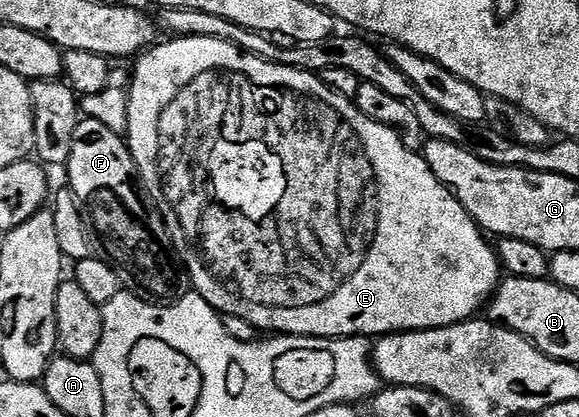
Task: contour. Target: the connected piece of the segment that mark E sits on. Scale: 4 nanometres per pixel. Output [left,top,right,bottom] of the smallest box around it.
[125,36,501,337]

